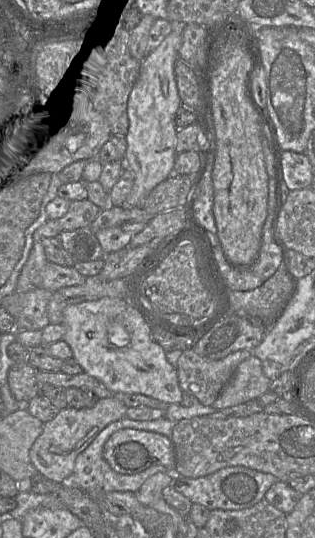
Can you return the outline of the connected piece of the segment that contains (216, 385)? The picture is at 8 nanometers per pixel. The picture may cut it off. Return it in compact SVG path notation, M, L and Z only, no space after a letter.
M194 349L183 351L177 363L179 385L184 393L211 406L228 383L238 365L251 356L249 350L238 350L220 360L199 356Z

